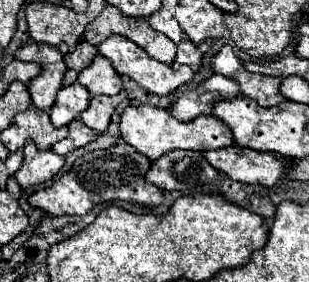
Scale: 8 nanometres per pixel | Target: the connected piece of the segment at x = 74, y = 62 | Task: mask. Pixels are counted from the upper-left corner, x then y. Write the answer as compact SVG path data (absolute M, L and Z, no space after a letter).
M84 39L78 41L78 45L76 45L76 49L74 49L72 53L66 49L66 45L60 45L58 49L62 51L64 61L66 61L66 65L68 65L68 71L66 71L64 81L62 81L64 85L72 85L72 83L76 83L80 71L86 69L86 67L94 61L94 57L98 55L98 49L96 49L94 45L90 45L90 43L86 43Z

